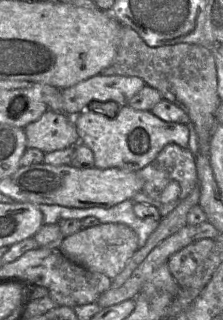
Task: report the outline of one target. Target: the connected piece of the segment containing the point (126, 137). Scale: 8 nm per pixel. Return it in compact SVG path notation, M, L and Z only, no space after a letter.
M108 101L112 105L111 111L96 113L85 110L74 117L80 143L89 147L94 154L94 166L99 169L119 168L137 172L151 164L158 154L170 143L175 143L182 148L188 148L190 129L188 124L166 122L155 116L151 111L135 110L128 105L119 106Z

